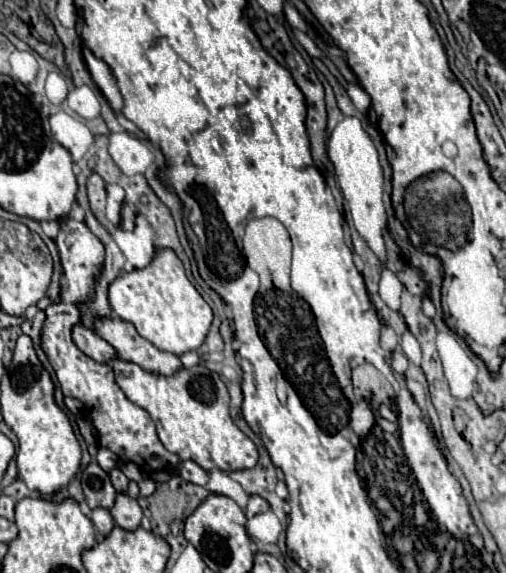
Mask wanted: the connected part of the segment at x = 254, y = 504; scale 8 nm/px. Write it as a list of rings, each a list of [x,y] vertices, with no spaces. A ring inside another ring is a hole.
[[[250,495],[248,497],[248,505],[246,505],[246,517],[252,517],[252,515],[268,511],[268,509],[270,509],[268,501],[264,501],[260,495]]]

